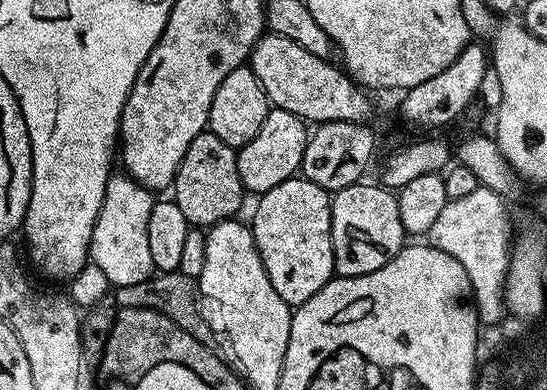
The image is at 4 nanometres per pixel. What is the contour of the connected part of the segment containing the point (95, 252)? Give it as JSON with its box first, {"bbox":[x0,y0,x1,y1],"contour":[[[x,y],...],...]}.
{"bbox":[90,172,156,287],"contour":[[[116,172],[109,177],[90,247],[91,265],[102,268],[109,287],[142,284],[153,277],[156,265],[150,256],[150,244],[146,237],[153,201],[153,191],[139,186],[127,173]]]}

